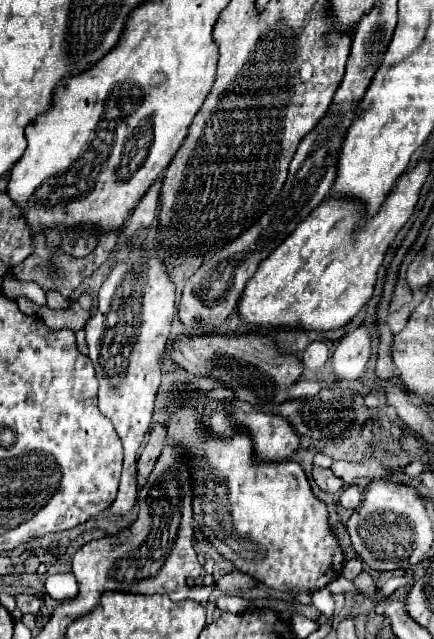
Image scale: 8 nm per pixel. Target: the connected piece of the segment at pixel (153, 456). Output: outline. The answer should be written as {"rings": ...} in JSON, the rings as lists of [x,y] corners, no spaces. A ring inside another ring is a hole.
{"rings":[[[156,426],[154,432],[150,434],[150,440],[148,440],[140,460],[138,460],[138,474],[140,476],[148,478],[148,474],[152,472],[162,448],[164,448],[164,444],[166,444],[166,428],[164,426]]]}

